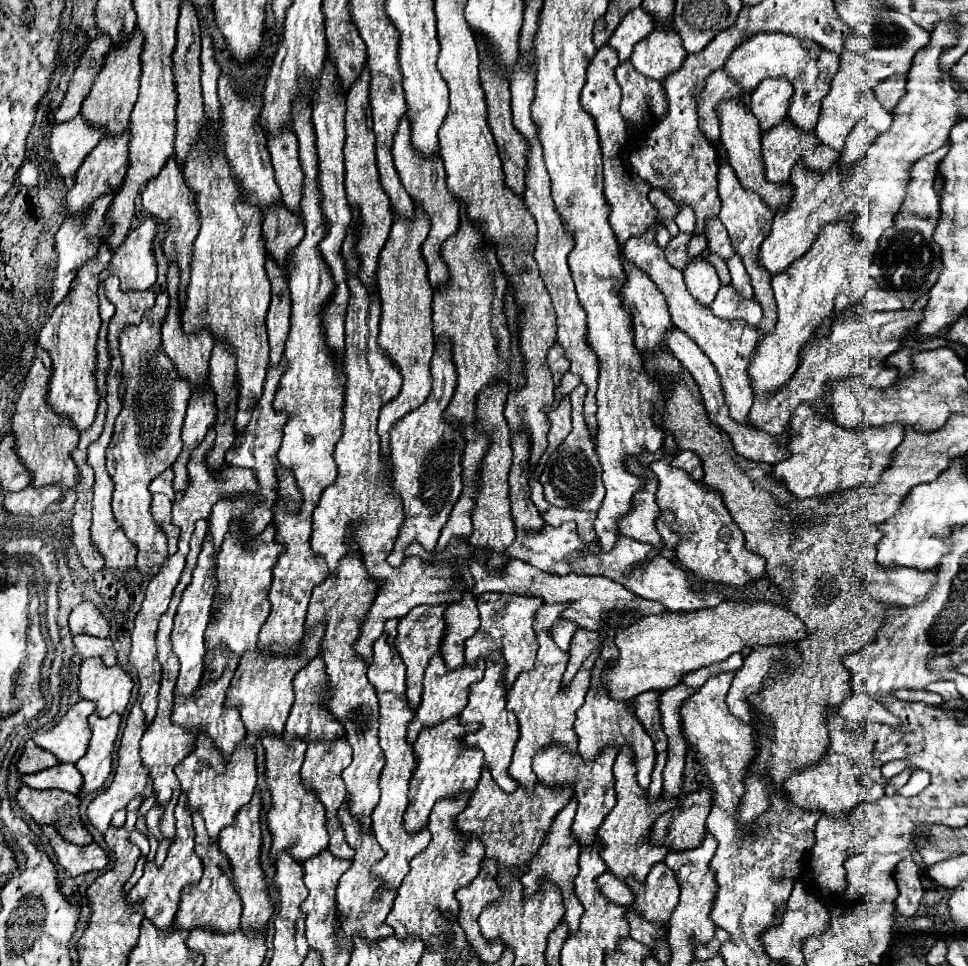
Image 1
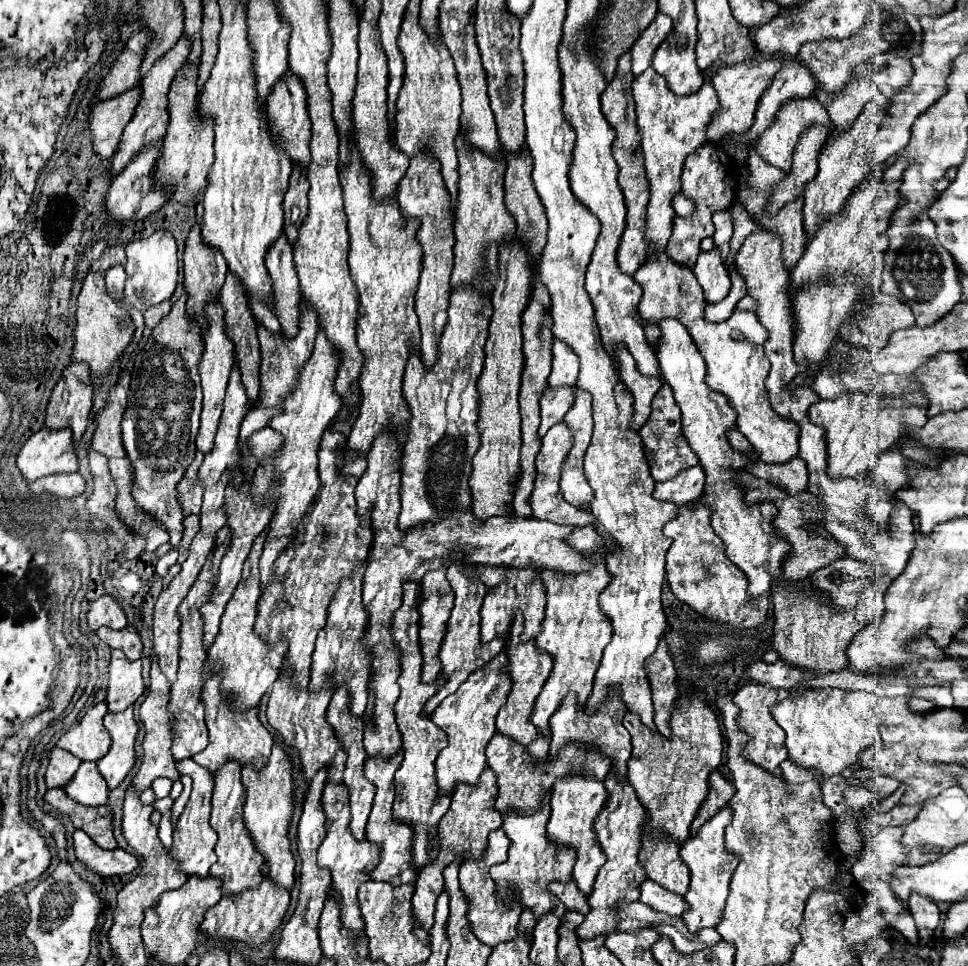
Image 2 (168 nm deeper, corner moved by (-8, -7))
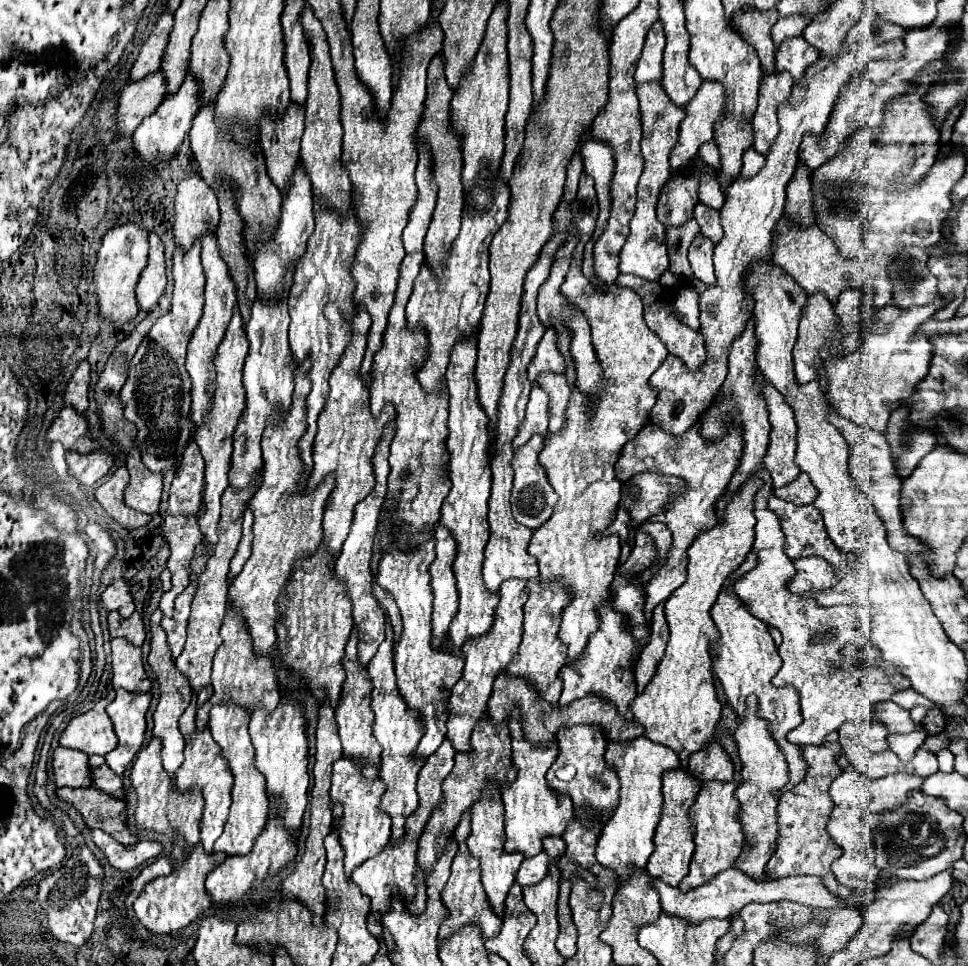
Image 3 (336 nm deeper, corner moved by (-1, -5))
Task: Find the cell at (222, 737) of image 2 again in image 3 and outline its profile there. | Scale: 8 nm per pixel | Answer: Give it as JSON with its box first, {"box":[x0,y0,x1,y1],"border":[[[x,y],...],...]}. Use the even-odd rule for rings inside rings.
{"box":[197,609,281,729],"border":[[[227,609],[225,619],[221,623],[221,637],[223,637],[223,645],[219,647],[219,651],[213,659],[213,675],[211,675],[215,693],[205,703],[205,707],[201,707],[197,713],[199,729],[203,729],[207,725],[209,709],[215,703],[233,701],[233,703],[243,705],[249,711],[255,711],[257,705],[263,703],[267,711],[273,711],[281,699],[279,683],[277,683],[277,669],[273,665],[273,659],[269,655],[265,655],[265,659],[253,659],[253,647],[249,647],[249,631],[245,631],[245,627],[241,627],[241,615],[233,615],[233,611]]]}

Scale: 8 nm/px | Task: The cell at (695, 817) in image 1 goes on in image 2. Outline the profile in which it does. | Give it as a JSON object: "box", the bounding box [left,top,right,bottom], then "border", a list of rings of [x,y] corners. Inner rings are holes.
{"box":[690,771,734,837],"border":[[[714,771],[712,779],[710,779],[710,793],[708,793],[704,805],[698,809],[698,815],[694,817],[694,821],[690,825],[690,835],[696,837],[696,831],[700,831],[700,827],[708,819],[712,819],[720,809],[724,809],[732,795],[734,795],[734,787],[718,771]]]}

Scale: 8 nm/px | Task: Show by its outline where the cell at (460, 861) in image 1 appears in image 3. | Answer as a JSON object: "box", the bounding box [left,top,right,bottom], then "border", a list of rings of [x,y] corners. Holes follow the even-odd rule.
{"box":[419,715,515,873],"border":[[[489,715],[481,719],[477,729],[473,729],[471,735],[471,751],[465,755],[455,755],[453,771],[443,779],[443,801],[435,807],[433,815],[429,817],[429,823],[425,825],[425,831],[419,839],[419,867],[423,873],[427,873],[433,867],[433,861],[437,861],[439,853],[443,853],[443,847],[447,845],[447,837],[453,833],[453,827],[461,821],[461,815],[465,809],[469,809],[473,803],[479,801],[481,789],[485,781],[497,779],[505,787],[515,775],[515,767],[511,761],[511,733],[507,721],[493,725]]]}

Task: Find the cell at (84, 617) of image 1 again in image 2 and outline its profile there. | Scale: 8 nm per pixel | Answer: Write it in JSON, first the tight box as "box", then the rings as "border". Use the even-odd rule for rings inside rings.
{"box":[86,595,126,631],"border":[[[104,595],[90,605],[86,613],[86,623],[90,631],[96,631],[100,627],[110,627],[120,631],[126,627],[126,615],[110,595]]]}

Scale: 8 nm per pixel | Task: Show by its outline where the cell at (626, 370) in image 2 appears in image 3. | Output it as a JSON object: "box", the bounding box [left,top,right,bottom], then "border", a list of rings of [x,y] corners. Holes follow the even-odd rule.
{"box":[527,173,669,661],"border":[[[581,173],[579,191],[573,201],[573,223],[577,223],[577,237],[581,243],[577,243],[577,251],[573,251],[573,263],[569,265],[569,275],[565,275],[565,283],[561,285],[561,295],[565,295],[565,299],[569,299],[569,303],[573,303],[573,307],[577,307],[589,321],[591,343],[603,369],[603,389],[597,397],[597,403],[589,403],[589,399],[581,395],[581,389],[575,383],[577,377],[573,357],[569,355],[569,331],[557,323],[557,345],[565,355],[567,365],[565,377],[575,391],[573,399],[569,401],[565,427],[557,431],[557,435],[547,433],[545,447],[539,455],[539,463],[545,469],[547,479],[559,499],[555,503],[553,515],[533,531],[527,547],[529,555],[537,557],[539,561],[543,583],[559,577],[559,583],[573,589],[575,599],[563,611],[559,629],[559,639],[569,647],[567,661],[577,659],[583,653],[589,635],[597,631],[599,615],[595,607],[609,593],[609,585],[619,565],[621,543],[617,535],[595,539],[597,535],[593,535],[593,531],[605,531],[605,527],[609,527],[609,519],[613,519],[617,501],[621,501],[621,483],[617,481],[613,467],[617,455],[621,455],[621,447],[625,447],[625,443],[633,439],[647,423],[649,409],[655,405],[657,397],[657,389],[649,385],[649,377],[669,355],[669,351],[665,351],[665,343],[661,343],[661,339],[649,331],[643,319],[641,297],[635,291],[609,285],[605,295],[601,295],[601,291],[593,291],[593,283],[581,275],[585,243],[591,239],[597,223],[597,193],[593,191],[593,179],[589,179],[585,173]]]}

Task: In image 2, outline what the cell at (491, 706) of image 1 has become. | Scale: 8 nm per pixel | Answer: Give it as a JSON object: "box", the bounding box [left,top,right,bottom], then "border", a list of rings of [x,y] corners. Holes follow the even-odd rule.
{"box":[496,615,552,767],"border":[[[516,615],[516,621],[512,623],[510,635],[506,639],[506,665],[502,667],[502,673],[506,673],[512,679],[512,689],[508,691],[506,705],[500,709],[496,717],[496,731],[504,733],[504,737],[512,737],[512,741],[524,745],[524,751],[534,759],[536,767],[544,763],[548,757],[548,747],[550,747],[550,735],[544,739],[536,733],[536,727],[530,723],[530,713],[534,709],[534,701],[544,685],[544,679],[548,677],[552,669],[552,657],[550,655],[540,655],[536,651],[534,643],[520,643],[520,633],[522,633],[522,615]]]}

